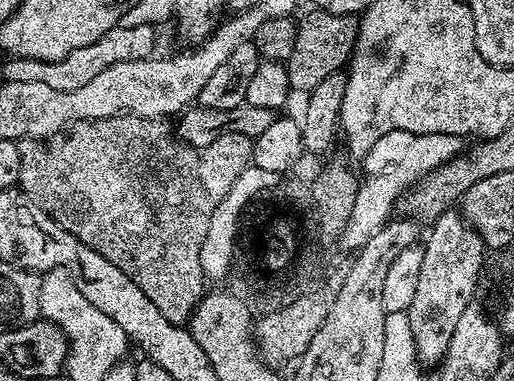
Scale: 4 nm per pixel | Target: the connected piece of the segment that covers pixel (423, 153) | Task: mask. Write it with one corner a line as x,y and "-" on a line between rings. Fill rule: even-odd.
396,132
393,141
396,141
401,148
407,149
401,155
401,163
391,161
380,173
375,173
372,177
367,178
364,176
359,182
357,203
353,203
355,217
351,227
351,238
355,251
365,243
369,243
369,239
373,239
373,235
377,235
377,231
381,231
381,227
386,221
392,220
399,198
404,193
414,187
422,177
428,177
433,171
437,171
437,167
449,163
449,159
458,157
465,149
464,138
444,133

